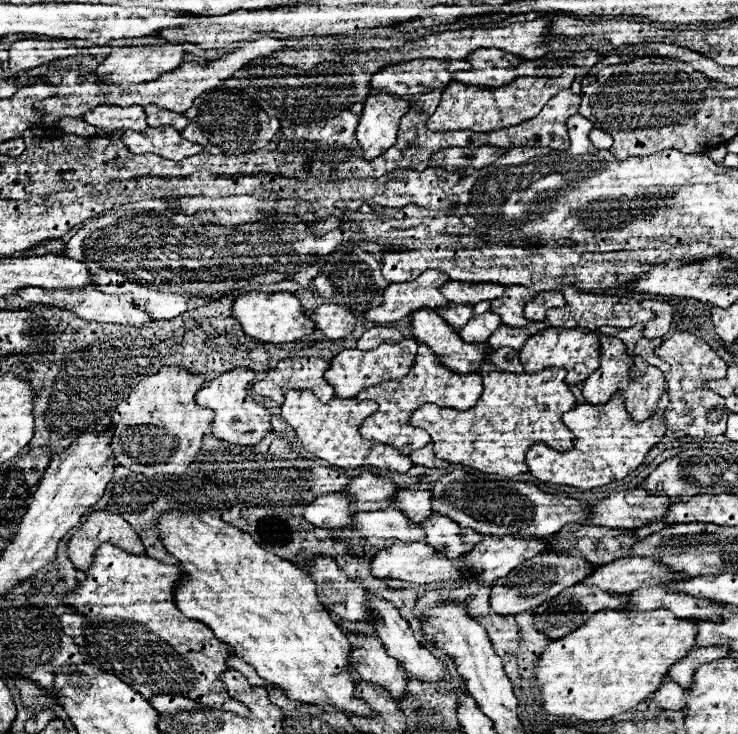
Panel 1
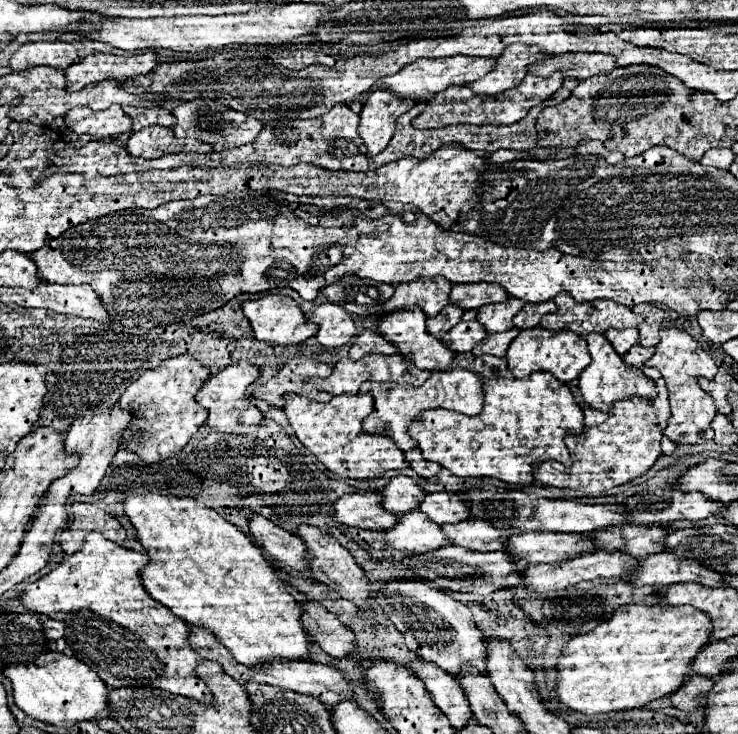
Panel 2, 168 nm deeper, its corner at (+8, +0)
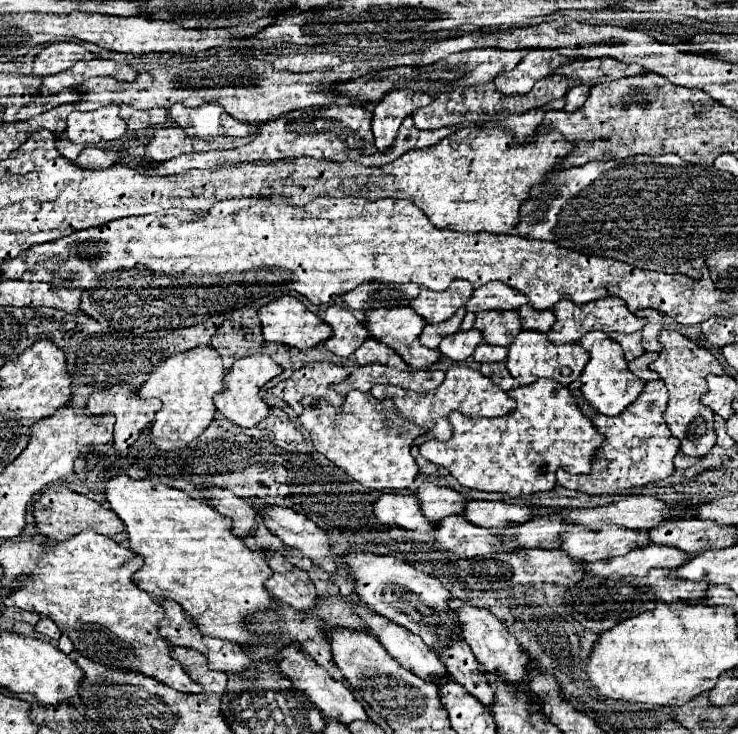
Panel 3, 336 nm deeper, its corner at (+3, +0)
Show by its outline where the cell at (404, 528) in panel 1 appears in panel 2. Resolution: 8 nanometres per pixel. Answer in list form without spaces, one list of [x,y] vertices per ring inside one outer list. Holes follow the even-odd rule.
[[[414,510],[408,514],[400,514],[396,526],[382,530],[384,542],[394,550],[404,552],[428,552],[440,546],[446,546],[448,540],[440,532],[440,526],[428,520],[422,512]]]

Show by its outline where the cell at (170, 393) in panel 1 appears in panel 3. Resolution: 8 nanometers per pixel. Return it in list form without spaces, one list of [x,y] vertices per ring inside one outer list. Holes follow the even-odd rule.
[[[197,346],[193,350],[167,358],[139,388],[141,398],[159,398],[163,408],[157,412],[157,420],[151,426],[153,444],[161,450],[177,450],[195,440],[215,418],[213,396],[225,388],[227,370],[221,356],[211,346]]]

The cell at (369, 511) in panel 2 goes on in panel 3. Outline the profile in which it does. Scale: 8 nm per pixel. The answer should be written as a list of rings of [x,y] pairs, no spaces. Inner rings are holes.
[[[381,494],[381,498],[375,502],[375,516],[383,524],[399,526],[405,530],[429,532],[433,526],[437,526],[437,522],[423,518],[421,502],[417,502],[415,496],[405,494]]]

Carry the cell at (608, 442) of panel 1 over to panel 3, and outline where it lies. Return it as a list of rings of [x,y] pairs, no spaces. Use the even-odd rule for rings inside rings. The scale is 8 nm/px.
[[[661,380],[645,382],[643,392],[637,396],[637,402],[629,404],[625,412],[615,418],[597,414],[593,424],[599,432],[609,434],[603,446],[593,460],[593,470],[587,476],[571,476],[563,470],[557,470],[557,484],[563,488],[579,490],[585,494],[621,494],[627,488],[643,486],[669,478],[675,470],[673,458],[679,452],[677,438],[671,436],[669,428],[663,422],[663,412],[667,408],[667,390]]]

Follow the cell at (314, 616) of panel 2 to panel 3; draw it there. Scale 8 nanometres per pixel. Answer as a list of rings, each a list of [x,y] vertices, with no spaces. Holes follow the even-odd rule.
[[[265,550],[265,562],[273,570],[273,576],[265,582],[273,598],[293,606],[299,612],[315,606],[315,586],[305,570],[293,566],[275,550]]]

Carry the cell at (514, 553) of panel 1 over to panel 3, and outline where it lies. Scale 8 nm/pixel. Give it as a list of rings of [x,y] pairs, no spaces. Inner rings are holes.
[[[573,526],[561,534],[561,548],[575,562],[597,562],[603,558],[623,556],[633,548],[649,546],[649,530],[633,530],[623,526],[605,526],[599,530]]]

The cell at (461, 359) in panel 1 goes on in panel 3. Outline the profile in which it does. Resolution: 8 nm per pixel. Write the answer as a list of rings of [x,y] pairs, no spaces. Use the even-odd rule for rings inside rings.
[[[401,306],[401,308],[377,308],[377,310],[369,310],[365,312],[365,326],[371,334],[371,338],[387,344],[389,348],[393,348],[413,370],[421,370],[421,368],[431,368],[439,358],[439,350],[429,350],[419,342],[419,334],[425,326],[425,320],[409,306]]]

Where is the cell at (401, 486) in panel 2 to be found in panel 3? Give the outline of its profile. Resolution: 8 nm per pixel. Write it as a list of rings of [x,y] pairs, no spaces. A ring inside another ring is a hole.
[[[423,482],[423,486],[417,490],[415,496],[421,500],[423,514],[435,522],[465,512],[465,502],[469,502],[465,494],[455,492],[451,488],[439,488],[431,482]]]

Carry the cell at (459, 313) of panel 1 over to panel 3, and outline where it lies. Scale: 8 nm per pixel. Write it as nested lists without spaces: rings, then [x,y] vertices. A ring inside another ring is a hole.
[[[465,308],[463,310],[457,310],[457,314],[441,324],[425,324],[419,340],[423,346],[431,348],[431,350],[437,350],[439,348],[439,342],[449,336],[449,334],[455,334],[463,322],[463,316],[465,316]]]

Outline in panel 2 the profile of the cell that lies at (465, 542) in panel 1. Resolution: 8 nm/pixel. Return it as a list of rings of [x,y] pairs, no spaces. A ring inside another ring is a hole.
[[[464,520],[458,524],[444,524],[442,530],[444,534],[448,534],[450,544],[476,552],[500,550],[510,536],[508,530],[496,530],[484,520]]]

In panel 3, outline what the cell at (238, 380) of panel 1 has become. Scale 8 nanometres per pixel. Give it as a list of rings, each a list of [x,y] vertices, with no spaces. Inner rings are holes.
[[[253,354],[253,356],[245,356],[241,360],[237,360],[233,364],[233,368],[229,370],[227,378],[225,378],[225,390],[219,392],[215,396],[215,406],[217,410],[227,418],[231,420],[233,424],[241,426],[241,428],[251,428],[255,426],[257,422],[261,422],[263,418],[267,418],[267,412],[269,412],[269,406],[261,400],[259,396],[259,390],[269,382],[273,380],[275,376],[279,376],[283,372],[283,368],[271,358],[271,356],[265,356],[265,354]]]

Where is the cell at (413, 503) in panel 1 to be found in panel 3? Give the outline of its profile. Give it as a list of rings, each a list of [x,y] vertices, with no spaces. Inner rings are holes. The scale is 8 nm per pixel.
[[[473,500],[467,504],[463,514],[469,522],[483,528],[505,528],[505,526],[519,526],[523,522],[533,520],[537,514],[531,506],[507,504],[507,502],[485,502]]]

